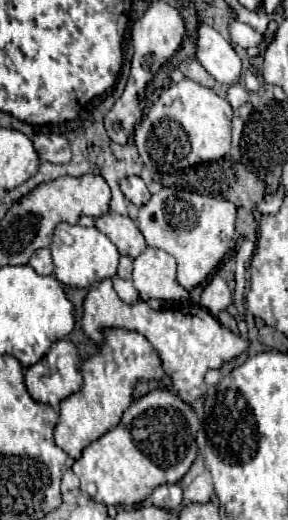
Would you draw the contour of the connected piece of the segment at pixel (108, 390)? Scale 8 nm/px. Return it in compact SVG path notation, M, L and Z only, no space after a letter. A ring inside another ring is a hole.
M105 330L105 342L99 348L99 354L89 358L81 372L83 386L77 394L71 394L61 402L59 422L55 426L55 444L73 460L81 456L85 446L117 426L121 414L131 404L131 392L137 380L159 380L163 376L157 352L149 346L149 342L145 342L145 338L141 338L141 334L127 330Z

